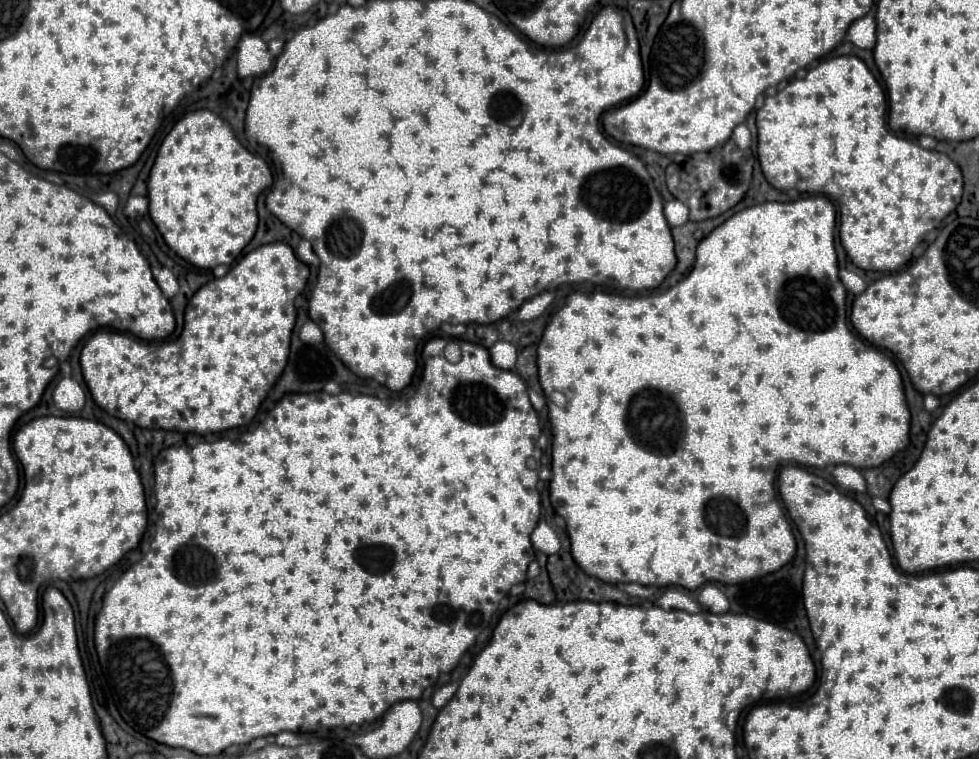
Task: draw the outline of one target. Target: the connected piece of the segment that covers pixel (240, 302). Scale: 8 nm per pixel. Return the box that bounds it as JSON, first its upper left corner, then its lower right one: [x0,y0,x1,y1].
[81,242,309,434]

